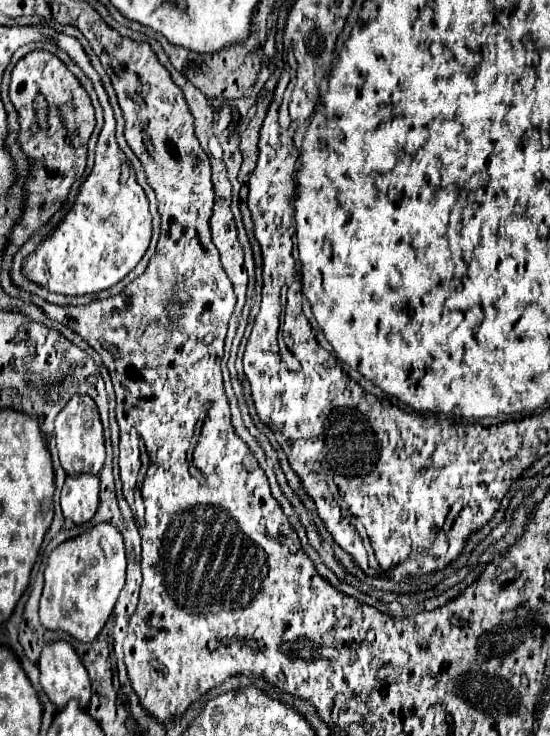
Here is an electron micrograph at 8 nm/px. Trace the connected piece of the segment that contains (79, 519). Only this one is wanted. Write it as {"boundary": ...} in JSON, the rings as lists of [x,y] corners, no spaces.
{"boundary":[[[76,474],[68,476],[62,486],[62,512],[74,524],[90,522],[98,508],[98,488],[100,478],[90,474]]]}

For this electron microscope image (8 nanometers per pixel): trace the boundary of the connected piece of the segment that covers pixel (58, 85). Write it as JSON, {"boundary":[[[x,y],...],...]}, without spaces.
{"boundary":[[[30,52],[14,66],[12,82],[10,82],[10,98],[12,98],[14,108],[20,114],[20,144],[24,152],[28,154],[28,158],[42,158],[42,162],[34,162],[34,168],[32,168],[34,176],[28,182],[28,202],[26,202],[20,222],[14,226],[10,234],[10,244],[8,244],[6,254],[10,250],[14,252],[16,246],[20,248],[22,244],[26,244],[26,240],[30,240],[34,232],[38,232],[44,224],[48,224],[50,218],[62,208],[70,192],[68,186],[72,186],[84,176],[86,160],[88,160],[88,136],[94,132],[94,124],[96,124],[94,108],[92,108],[88,92],[80,86],[78,78],[50,52]]]}

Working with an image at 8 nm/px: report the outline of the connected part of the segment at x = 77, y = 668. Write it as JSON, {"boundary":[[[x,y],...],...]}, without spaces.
{"boundary":[[[64,640],[48,642],[40,652],[38,668],[40,668],[40,684],[46,692],[46,696],[50,698],[50,702],[58,710],[62,710],[72,698],[78,700],[80,708],[88,706],[88,702],[90,702],[90,678],[88,678],[84,664],[78,658],[78,654],[74,652],[74,648],[68,642],[64,642]]]}

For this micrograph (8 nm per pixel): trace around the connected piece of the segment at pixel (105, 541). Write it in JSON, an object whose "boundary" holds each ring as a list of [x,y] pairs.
{"boundary":[[[98,524],[92,530],[66,540],[50,554],[44,570],[40,622],[48,630],[64,630],[80,642],[92,642],[112,614],[124,586],[124,574],[124,542],[122,534],[112,524]]]}

